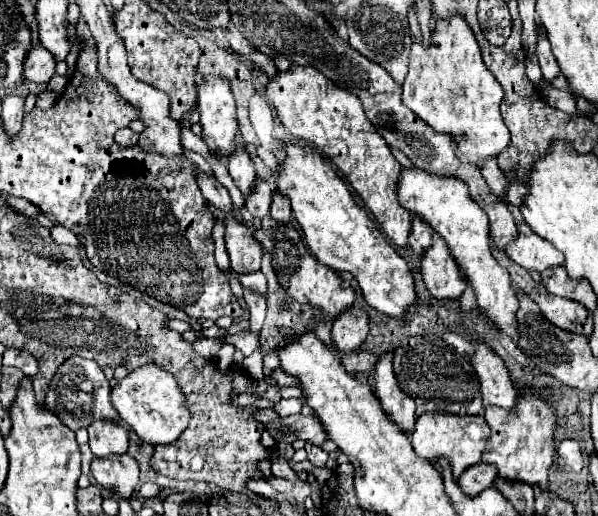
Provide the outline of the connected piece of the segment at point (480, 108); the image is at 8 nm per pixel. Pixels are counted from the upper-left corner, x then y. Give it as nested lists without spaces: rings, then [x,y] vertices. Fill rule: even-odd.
[[[462,16],[436,20],[430,46],[424,48],[422,38],[412,40],[410,70],[404,82],[402,102],[426,124],[442,134],[450,134],[456,142],[460,162],[480,166],[488,158],[496,158],[510,144],[510,132],[500,116],[502,86],[484,66],[476,38]]]

